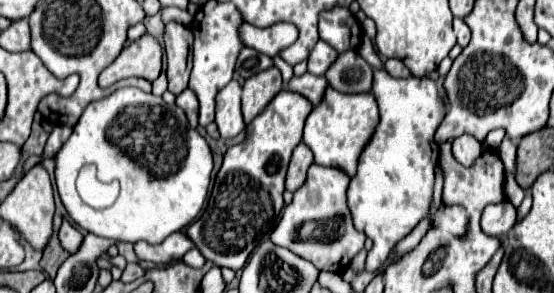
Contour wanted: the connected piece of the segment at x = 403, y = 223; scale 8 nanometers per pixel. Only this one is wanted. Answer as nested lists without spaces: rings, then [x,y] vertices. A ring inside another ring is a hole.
[[[374,69],[372,93],[378,101],[380,123],[372,133],[372,141],[368,141],[368,147],[364,147],[364,153],[360,155],[358,171],[350,179],[346,195],[354,227],[374,241],[374,247],[366,257],[368,271],[376,271],[394,245],[422,219],[430,219],[430,229],[442,231],[450,237],[464,237],[468,229],[468,215],[460,205],[448,207],[442,203],[436,213],[430,213],[434,169],[440,151],[434,133],[446,115],[446,105],[438,93],[436,81],[428,77],[396,79],[384,69]]]

